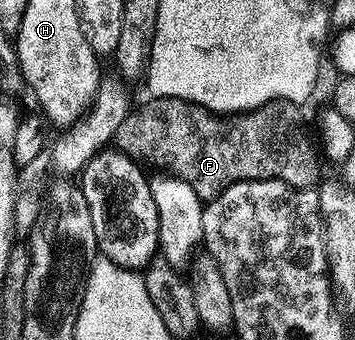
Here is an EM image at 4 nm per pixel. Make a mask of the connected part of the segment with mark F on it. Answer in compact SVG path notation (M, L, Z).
M170 97L150 100L150 105L142 109L134 108L129 118L119 127L115 138L116 148L131 158L142 162L154 161L162 165L162 170L172 176L183 179L193 188L195 195L203 199L212 199L221 194L224 189L240 181L282 181L296 189L314 188L322 180L322 158L318 146L309 138L305 125L301 122L301 113L296 104L291 101L270 101L257 109L250 109L240 115L229 115L226 121L220 121L220 116L191 101L179 101Z

